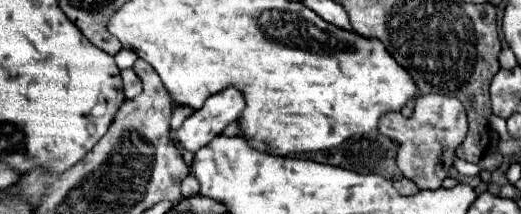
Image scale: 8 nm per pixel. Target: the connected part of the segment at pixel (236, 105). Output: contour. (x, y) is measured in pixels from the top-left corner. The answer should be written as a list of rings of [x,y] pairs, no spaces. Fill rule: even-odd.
[[[225,89],[205,101],[205,105],[189,115],[177,129],[175,141],[195,153],[205,147],[215,135],[219,135],[229,123],[233,123],[245,107],[245,99],[237,89]]]

